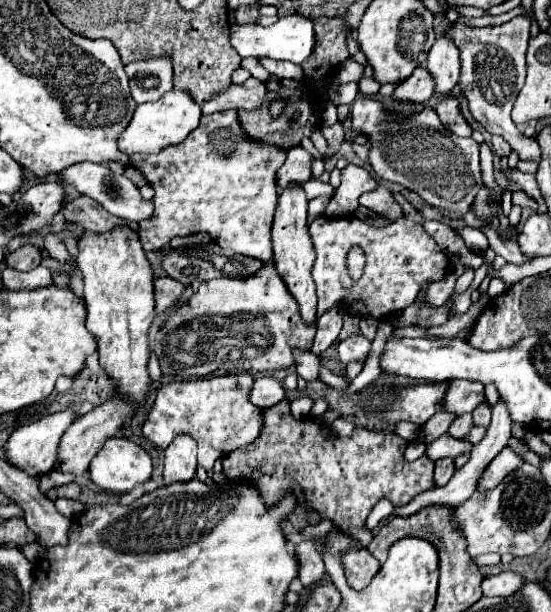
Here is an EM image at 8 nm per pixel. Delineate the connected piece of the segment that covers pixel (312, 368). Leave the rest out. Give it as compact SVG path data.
M294 350L294 364L296 364L296 374L308 382L316 380L318 376L318 366L320 358L312 354L310 350Z

